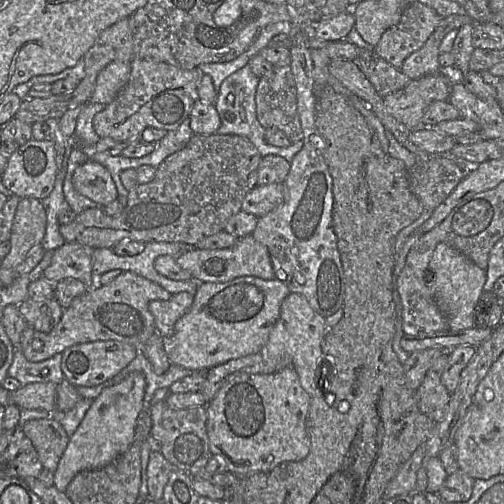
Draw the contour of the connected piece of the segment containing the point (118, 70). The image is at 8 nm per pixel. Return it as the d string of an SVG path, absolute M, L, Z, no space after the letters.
M115 61L107 65L99 73L88 103L108 105L128 82L130 71L131 62Z

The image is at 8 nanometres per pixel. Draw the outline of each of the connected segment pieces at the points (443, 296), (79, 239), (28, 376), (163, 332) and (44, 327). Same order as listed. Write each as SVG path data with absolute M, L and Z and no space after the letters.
M439 243L429 262L429 286L434 299L447 318L451 331L460 331L476 326L475 307L483 293L486 270L479 268L466 255L449 246Z
M194 134L188 144L169 155L157 168L152 181L138 184L128 192L127 204L118 215L107 215L103 208L84 210L67 224L59 227L68 243L79 243L94 249L110 248L123 240L148 242L180 242L195 246L202 239L225 229L228 220L242 210L246 194L257 184L261 154L247 138L233 134Z
M20 349L14 350L8 376L17 379L22 386L34 383L61 383L65 376L61 369L62 353L55 354L42 362L29 362Z
M180 292L169 300L153 300L149 303L157 332L164 338L170 337L174 325L192 306L194 296L189 292Z
M55 297L41 301L27 299L18 305L18 309L28 326L44 333L50 332L59 323L64 310Z

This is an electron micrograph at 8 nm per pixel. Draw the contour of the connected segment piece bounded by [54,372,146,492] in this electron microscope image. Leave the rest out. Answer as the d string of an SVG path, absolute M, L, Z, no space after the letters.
M132 372L118 384L105 388L96 397L68 445L54 472L54 486L62 492L77 473L101 469L127 451L134 439L136 421L143 408L146 379L141 372Z

